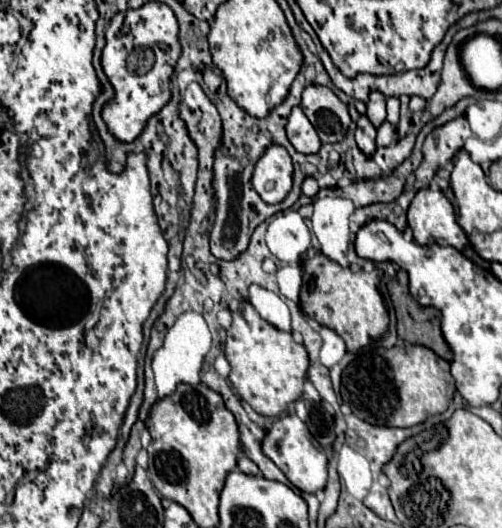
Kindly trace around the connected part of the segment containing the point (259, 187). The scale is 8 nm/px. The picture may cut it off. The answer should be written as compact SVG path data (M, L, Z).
M271 144L255 164L253 188L267 204L279 204L291 190L291 176L291 156L283 146Z

